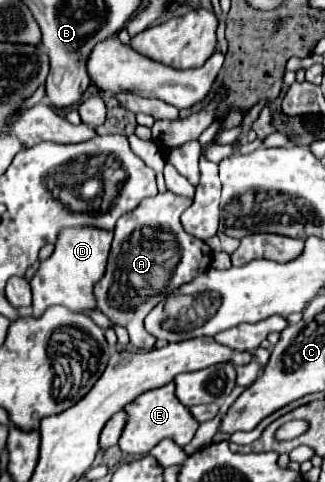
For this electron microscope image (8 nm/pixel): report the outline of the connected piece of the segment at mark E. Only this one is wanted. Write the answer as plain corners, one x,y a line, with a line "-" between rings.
173,383
141,393
135,401
127,403
123,411
127,413
127,421
119,439
119,447
123,453
129,455
147,455
165,437
173,439
177,445
187,445
193,439
195,431
199,429
199,423
191,417
187,407
179,405

